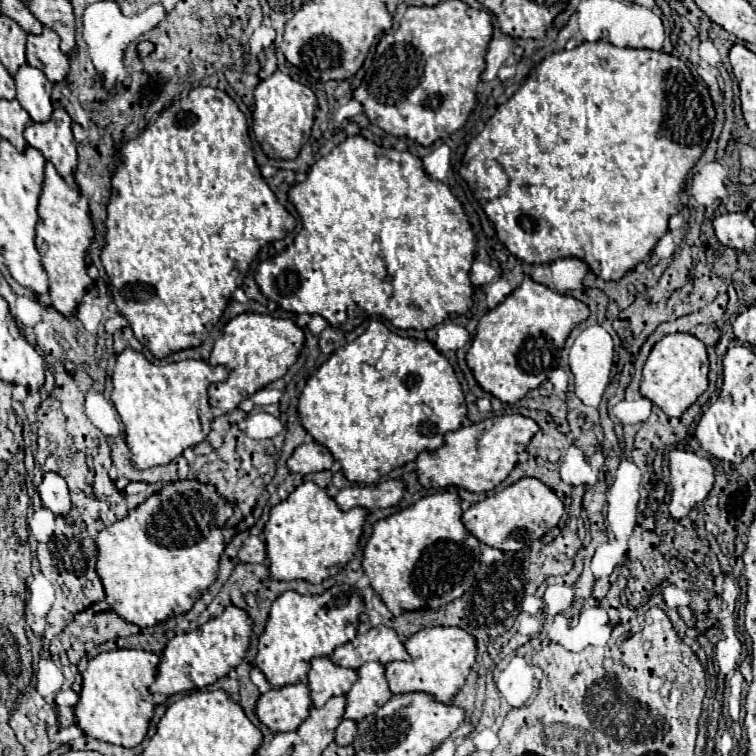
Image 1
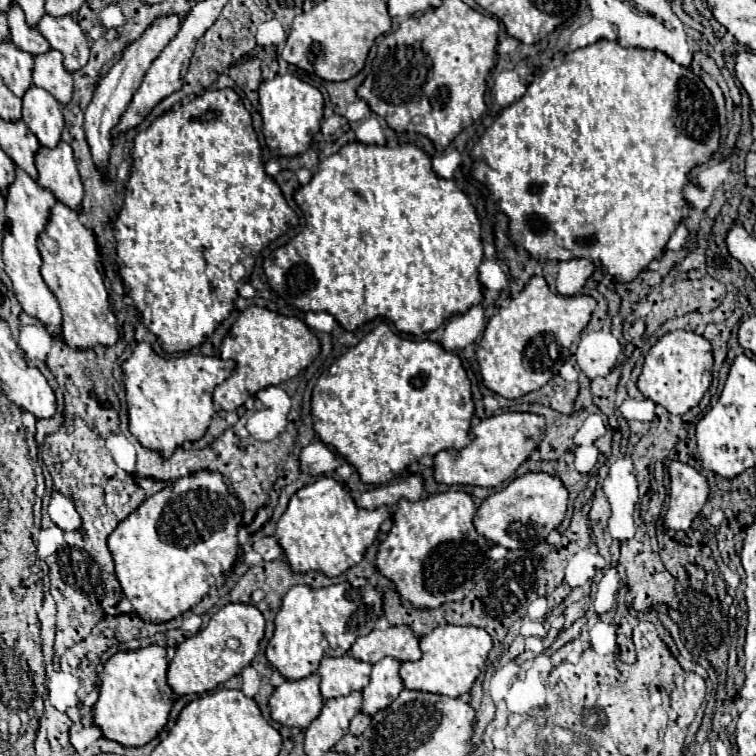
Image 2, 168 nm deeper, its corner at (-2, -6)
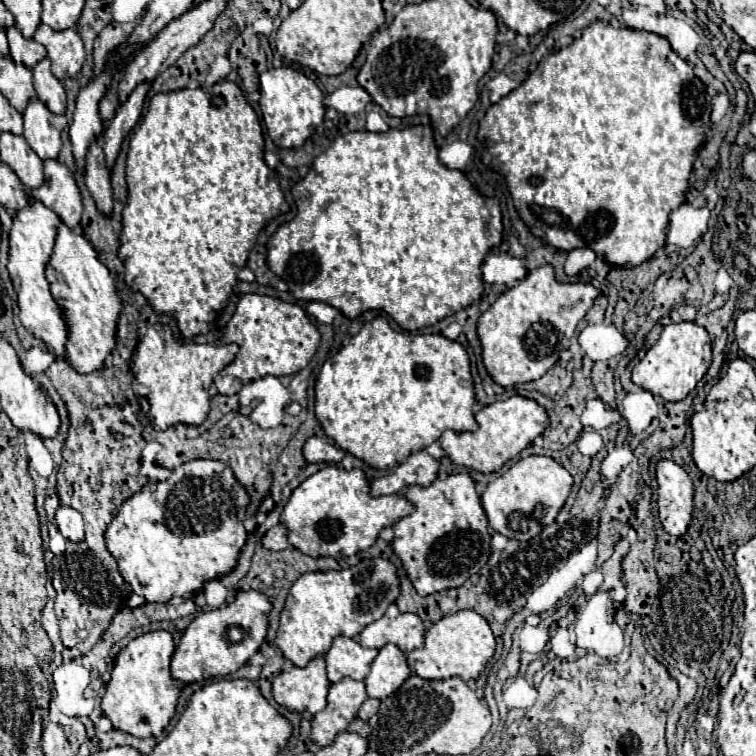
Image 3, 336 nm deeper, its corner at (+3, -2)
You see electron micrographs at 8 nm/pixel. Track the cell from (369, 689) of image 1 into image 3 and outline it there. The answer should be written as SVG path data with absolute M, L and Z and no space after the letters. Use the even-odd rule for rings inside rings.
M388 643L380 649L368 677L364 679L366 691L370 697L386 699L410 677L410 673L412 671L406 661L406 651L402 651L394 643Z

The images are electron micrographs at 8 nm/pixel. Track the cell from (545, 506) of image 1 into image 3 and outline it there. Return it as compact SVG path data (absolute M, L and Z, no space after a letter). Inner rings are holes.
M530 455L512 463L510 469L488 483L486 491L482 493L482 505L488 515L490 527L508 539L528 541L536 537L560 513L570 495L572 483L572 475L552 457Z

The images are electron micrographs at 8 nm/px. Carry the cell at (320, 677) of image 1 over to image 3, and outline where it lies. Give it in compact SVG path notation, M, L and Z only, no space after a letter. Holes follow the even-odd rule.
M344 635L336 637L330 651L324 655L328 667L328 679L332 683L338 683L344 677L362 681L368 675L376 655L378 649L366 649L354 637Z

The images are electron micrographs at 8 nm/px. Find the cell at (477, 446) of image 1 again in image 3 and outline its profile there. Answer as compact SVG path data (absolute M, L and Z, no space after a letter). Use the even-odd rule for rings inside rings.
M512 395L504 401L482 407L476 413L476 421L480 425L476 431L444 431L444 435L440 437L442 449L456 465L464 465L482 473L492 473L498 471L506 461L514 459L524 447L528 447L538 435L544 433L544 429L548 427L548 413L534 399Z

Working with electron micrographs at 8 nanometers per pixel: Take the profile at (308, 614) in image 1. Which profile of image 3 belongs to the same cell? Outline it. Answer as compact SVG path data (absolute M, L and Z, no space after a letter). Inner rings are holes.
M384 557L362 559L344 571L304 573L290 587L274 643L286 659L290 659L296 667L304 667L312 657L324 655L334 637L358 637L366 625L386 613L388 605L392 605L398 595L400 579L396 565Z

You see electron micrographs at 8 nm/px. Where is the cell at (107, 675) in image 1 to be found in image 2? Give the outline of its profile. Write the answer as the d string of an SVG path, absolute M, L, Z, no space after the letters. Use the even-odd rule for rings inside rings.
M149 645L137 651L117 651L103 665L103 679L99 685L99 699L93 707L93 723L101 729L105 739L123 747L143 747L159 735L169 719L173 705L173 691L167 685L167 657L165 649Z

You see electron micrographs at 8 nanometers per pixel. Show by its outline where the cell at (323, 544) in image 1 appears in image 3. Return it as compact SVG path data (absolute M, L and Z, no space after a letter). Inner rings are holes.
M328 465L300 483L284 507L282 523L290 529L288 541L310 557L348 557L368 549L378 533L410 515L414 505L404 495L372 497L362 469L342 469Z

